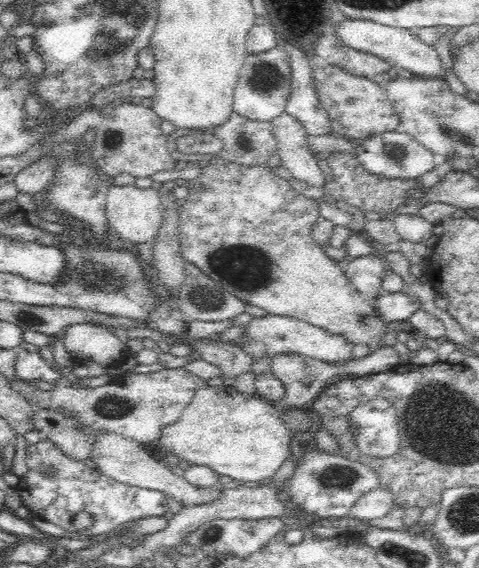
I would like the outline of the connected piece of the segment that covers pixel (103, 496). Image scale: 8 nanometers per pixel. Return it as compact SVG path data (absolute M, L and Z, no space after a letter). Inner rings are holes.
M40 440L25 449L28 472L16 486L24 507L35 512L39 518L60 525L65 531L74 533L72 517L85 511L93 517L93 526L83 532L91 537L113 533L144 517L163 516L169 511L170 498L161 491L142 489L114 481L96 469L88 468L84 461L64 455L50 440Z

